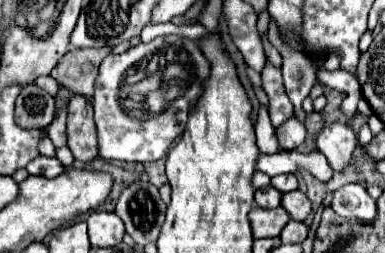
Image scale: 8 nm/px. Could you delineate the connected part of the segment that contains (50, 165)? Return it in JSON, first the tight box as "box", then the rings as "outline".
{"box":[27,156,65,178],"outline":[[[37,156],[35,160],[31,160],[31,164],[27,166],[27,170],[31,174],[37,174],[37,176],[55,178],[55,176],[59,176],[65,170],[65,166],[55,156],[53,158],[49,158],[49,156]]]}

